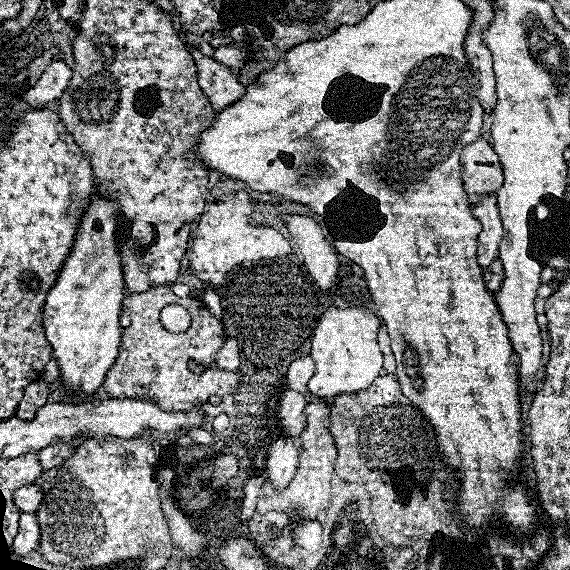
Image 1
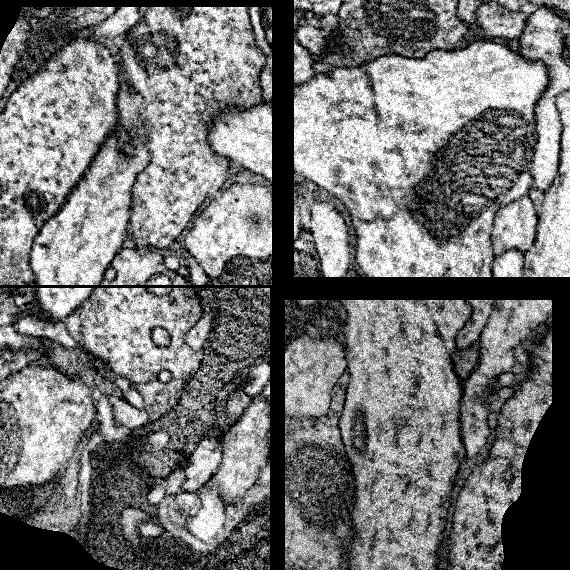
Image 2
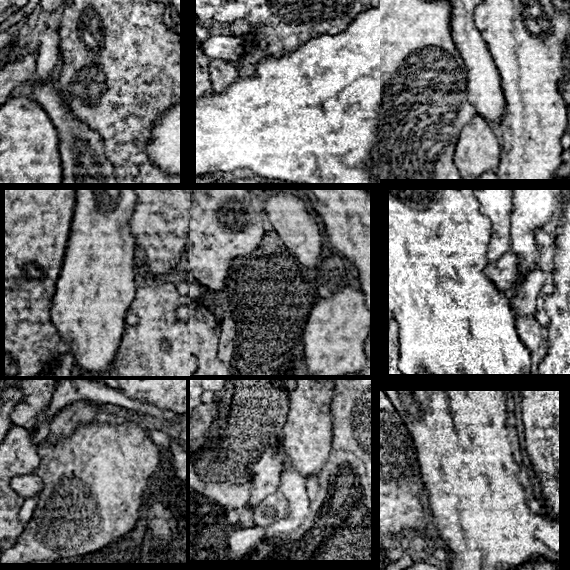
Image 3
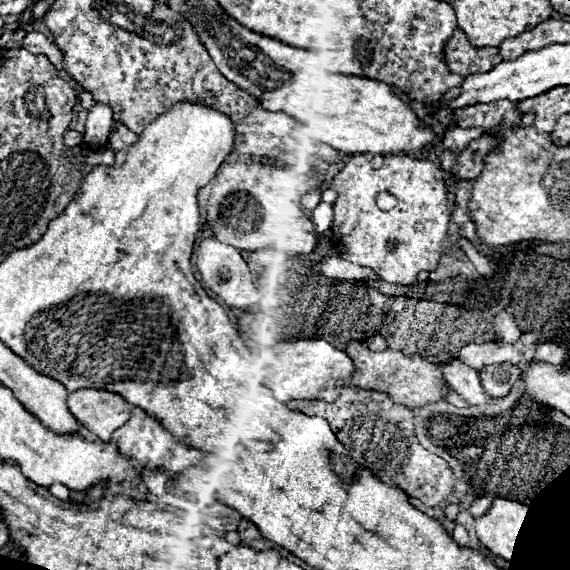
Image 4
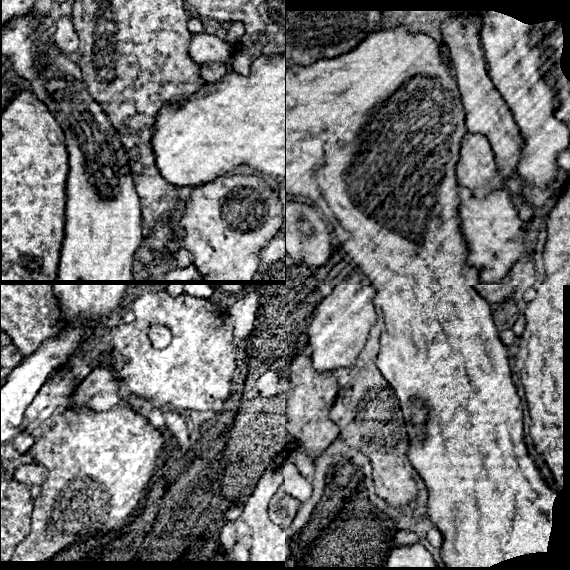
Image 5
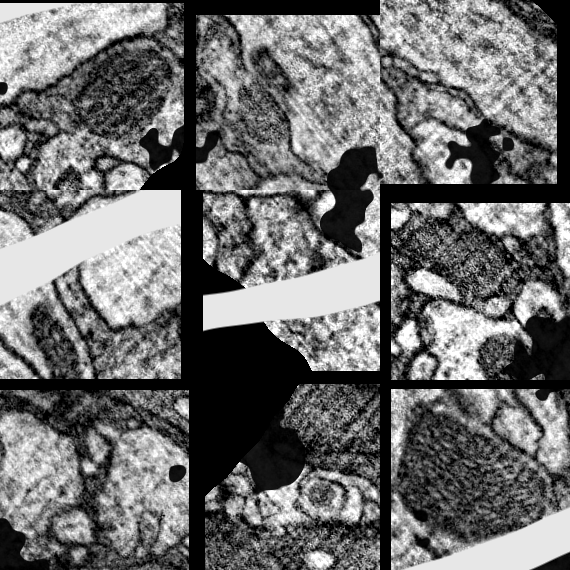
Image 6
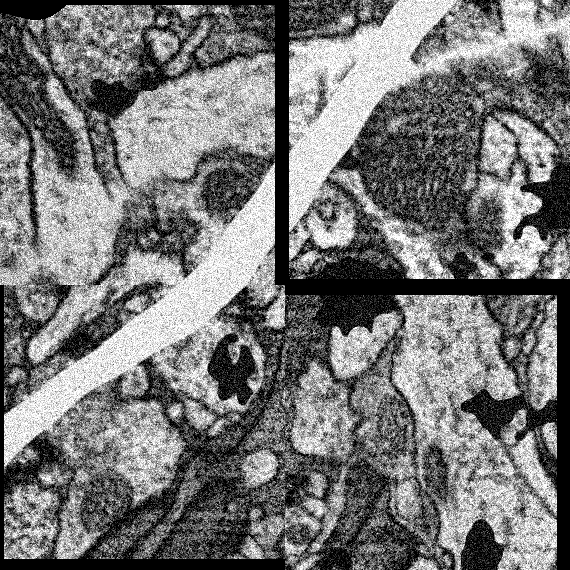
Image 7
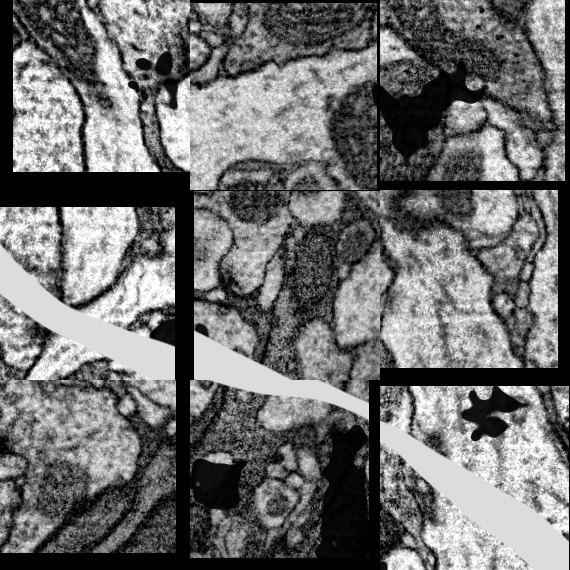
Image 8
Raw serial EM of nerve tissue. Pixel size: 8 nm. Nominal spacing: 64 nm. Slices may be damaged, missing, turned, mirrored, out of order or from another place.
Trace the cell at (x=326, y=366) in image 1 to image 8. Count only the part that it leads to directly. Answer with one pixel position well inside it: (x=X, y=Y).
(x=363, y=304)

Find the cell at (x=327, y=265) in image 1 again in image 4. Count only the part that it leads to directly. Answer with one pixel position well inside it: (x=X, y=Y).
(x=225, y=272)

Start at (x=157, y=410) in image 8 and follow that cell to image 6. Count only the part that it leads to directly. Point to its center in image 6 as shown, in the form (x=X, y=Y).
(x=97, y=447)

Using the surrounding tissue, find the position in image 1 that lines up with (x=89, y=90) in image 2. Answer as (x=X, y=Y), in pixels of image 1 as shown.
(x=47, y=154)

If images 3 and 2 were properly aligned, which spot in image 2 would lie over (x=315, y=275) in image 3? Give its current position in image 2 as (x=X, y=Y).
(x=307, y=309)

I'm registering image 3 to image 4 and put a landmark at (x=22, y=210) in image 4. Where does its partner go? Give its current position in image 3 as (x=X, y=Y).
(x=324, y=7)

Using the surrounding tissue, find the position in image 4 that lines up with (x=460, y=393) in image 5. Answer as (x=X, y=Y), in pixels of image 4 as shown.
(x=318, y=505)

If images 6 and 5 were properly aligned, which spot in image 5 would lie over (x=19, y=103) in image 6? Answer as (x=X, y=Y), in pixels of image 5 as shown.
(x=234, y=66)

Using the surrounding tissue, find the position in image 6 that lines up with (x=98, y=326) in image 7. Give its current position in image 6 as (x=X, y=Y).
(x=100, y=558)

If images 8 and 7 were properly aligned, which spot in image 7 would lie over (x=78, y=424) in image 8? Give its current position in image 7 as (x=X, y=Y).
(x=122, y=428)

